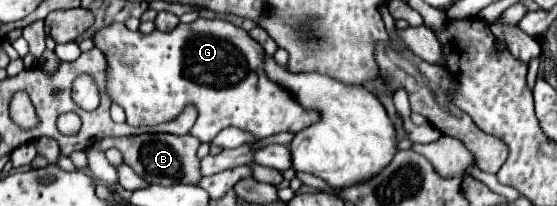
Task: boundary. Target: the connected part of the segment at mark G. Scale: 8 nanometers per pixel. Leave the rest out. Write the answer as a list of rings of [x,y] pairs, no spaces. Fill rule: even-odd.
[[[197,19],[189,25],[179,23],[173,31],[153,31],[149,35],[133,33],[123,23],[111,23],[93,35],[93,43],[107,59],[107,95],[113,103],[125,109],[127,123],[131,127],[169,123],[175,121],[185,107],[197,105],[197,121],[191,129],[191,135],[207,143],[225,127],[237,127],[253,137],[263,139],[281,131],[299,133],[299,129],[313,125],[321,117],[319,111],[305,109],[291,91],[267,77],[263,71],[263,47],[259,47],[259,43],[253,41],[245,29],[239,29],[227,21]]]

